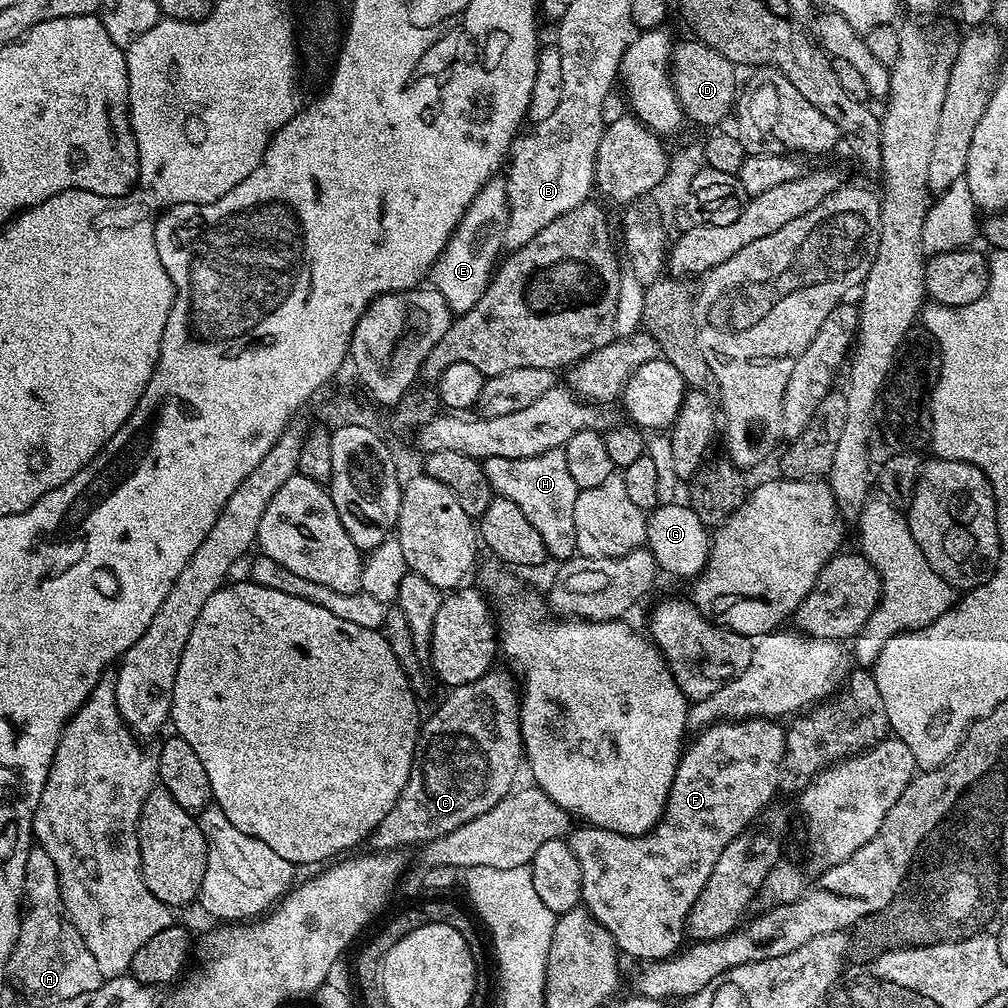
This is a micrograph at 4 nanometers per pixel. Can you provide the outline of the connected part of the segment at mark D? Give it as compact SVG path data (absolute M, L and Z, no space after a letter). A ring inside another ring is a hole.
M689 38L675 45L670 53L670 75L676 96L685 117L707 130L715 129L724 119L731 117L738 100L736 92L737 65L732 64L718 50L706 46L701 40Z

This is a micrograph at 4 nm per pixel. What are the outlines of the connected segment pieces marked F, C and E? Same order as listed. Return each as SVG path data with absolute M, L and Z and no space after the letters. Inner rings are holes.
M772 718L709 724L693 744L691 741L683 749L664 816L651 832L645 836L623 836L605 828L580 826L584 828L571 833L570 843L582 874L580 899L583 907L612 935L617 949L625 957L637 956L640 962L667 960L681 951L686 940L690 906L694 906L698 894L702 894L708 872L718 854L727 846L729 839L742 834L755 821L752 819L780 792L785 731L785 725Z
M499 670L487 672L466 686L451 689L447 695L440 709L429 720L427 717L423 721L420 735L416 737L412 769L394 809L395 815L404 819L400 832L408 844L436 840L478 818L478 814L486 814L486 810L502 802L502 798L513 791L520 764L522 768L525 759L524 743L520 737L518 688L508 684L506 673Z
M494 178L476 195L474 202L470 202L466 214L462 214L462 222L458 222L444 253L434 262L430 273L431 287L438 289L442 298L446 298L453 314L473 308L488 289L501 259L500 251L506 248L507 225L508 186L503 179Z

